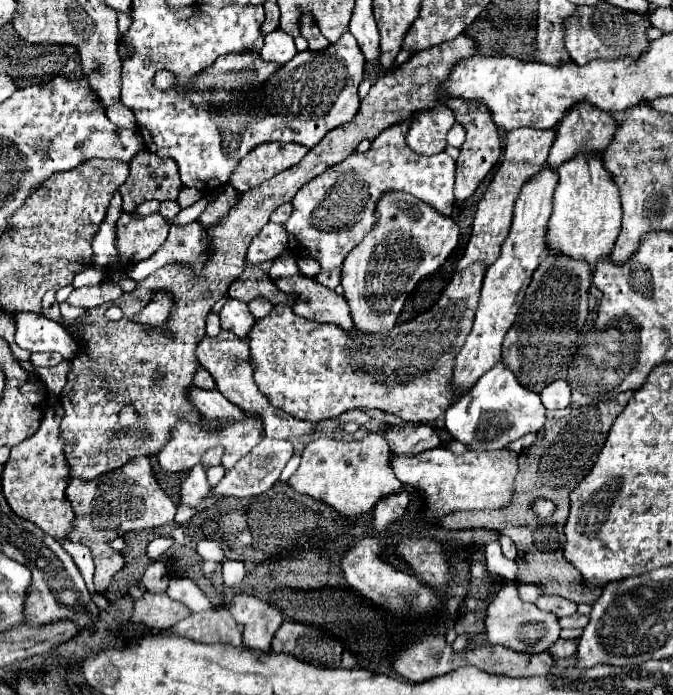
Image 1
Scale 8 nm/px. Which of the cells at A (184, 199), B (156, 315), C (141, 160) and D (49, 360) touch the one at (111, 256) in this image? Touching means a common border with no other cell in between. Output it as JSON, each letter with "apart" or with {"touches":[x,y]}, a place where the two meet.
{"A":"apart","B":"apart","C":{"touches":[122,200]},"D":"apart"}

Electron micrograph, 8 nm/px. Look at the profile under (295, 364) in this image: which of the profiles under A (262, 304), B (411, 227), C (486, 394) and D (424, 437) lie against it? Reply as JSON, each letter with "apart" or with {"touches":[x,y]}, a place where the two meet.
{"A":{"touches":[266,315]},"B":{"touches":[375,332]},"C":{"touches":[450,405]},"D":{"touches":[418,422]}}

